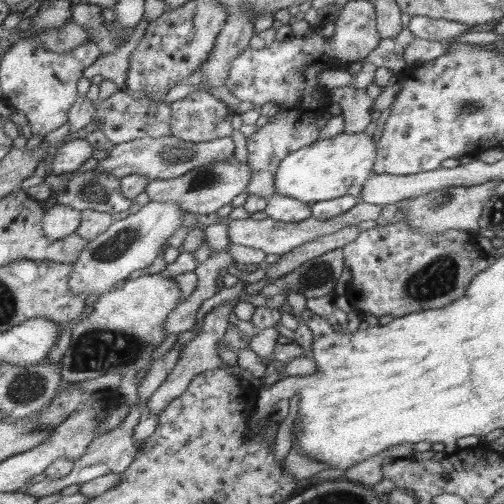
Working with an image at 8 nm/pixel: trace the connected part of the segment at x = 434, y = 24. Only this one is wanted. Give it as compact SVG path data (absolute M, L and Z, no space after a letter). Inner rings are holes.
M415 16L411 17L408 22L408 30L414 37L446 43L448 38L456 38L456 36L460 36L464 32L469 32L471 27L444 19Z

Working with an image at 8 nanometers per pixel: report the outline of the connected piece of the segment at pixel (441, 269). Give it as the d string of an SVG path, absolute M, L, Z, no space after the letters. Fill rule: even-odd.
M402 221L385 226L377 224L375 228L360 230L358 237L342 248L344 262L352 274L344 295L362 319L365 314L373 314L380 319L384 315L404 317L414 312L442 308L452 300L464 296L474 276L489 265L486 254L474 244L474 235L469 231L450 229L434 236L422 236L416 233Z

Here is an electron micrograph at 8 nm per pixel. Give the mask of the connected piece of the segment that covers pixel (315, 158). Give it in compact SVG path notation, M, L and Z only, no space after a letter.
M373 130L358 134L342 132L326 140L318 138L281 160L274 177L274 193L286 195L302 203L323 202L346 195L362 200L362 186L373 174L376 145L377 134Z

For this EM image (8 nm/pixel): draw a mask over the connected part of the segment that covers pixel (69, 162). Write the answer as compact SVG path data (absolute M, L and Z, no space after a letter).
M85 138L73 139L60 144L54 152L53 160L47 165L47 172L54 176L60 176L64 172L74 173L92 154L93 148Z

